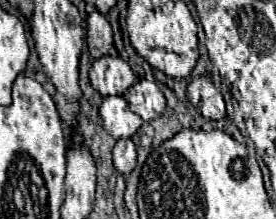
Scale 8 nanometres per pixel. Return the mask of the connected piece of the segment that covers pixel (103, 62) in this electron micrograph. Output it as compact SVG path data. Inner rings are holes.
M105 55L93 61L89 69L89 79L93 89L97 89L105 97L105 95L123 95L123 91L129 89L137 77L121 57Z

